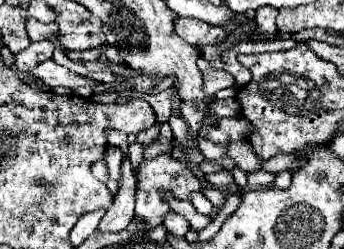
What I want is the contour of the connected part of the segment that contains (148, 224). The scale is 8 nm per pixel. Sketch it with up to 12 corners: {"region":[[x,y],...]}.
{"region":[[169,153],[143,159],[135,219],[145,231],[173,209],[163,193],[191,201],[203,181]]}

